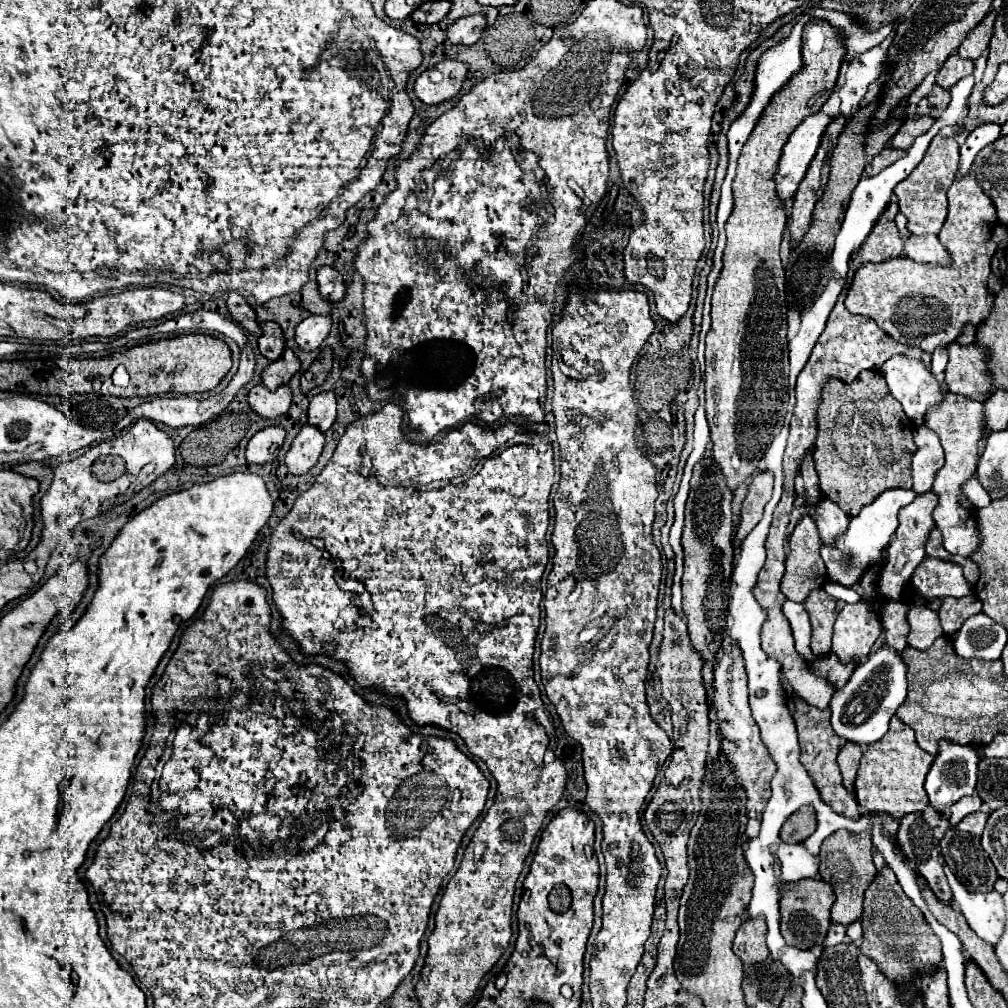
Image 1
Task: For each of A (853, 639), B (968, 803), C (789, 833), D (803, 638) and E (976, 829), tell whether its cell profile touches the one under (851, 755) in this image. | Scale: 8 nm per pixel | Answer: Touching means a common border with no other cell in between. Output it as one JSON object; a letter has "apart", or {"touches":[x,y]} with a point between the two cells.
{"A":"apart","B":"apart","C":"apart","D":"apart","E":"apart"}

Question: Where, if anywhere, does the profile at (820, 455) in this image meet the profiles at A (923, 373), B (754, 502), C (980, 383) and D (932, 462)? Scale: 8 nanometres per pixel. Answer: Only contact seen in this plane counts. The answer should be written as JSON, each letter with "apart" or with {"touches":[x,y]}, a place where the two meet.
{"A":{"touches":[896,399]},"B":"apart","C":"apart","D":{"touches":[913,456]}}

